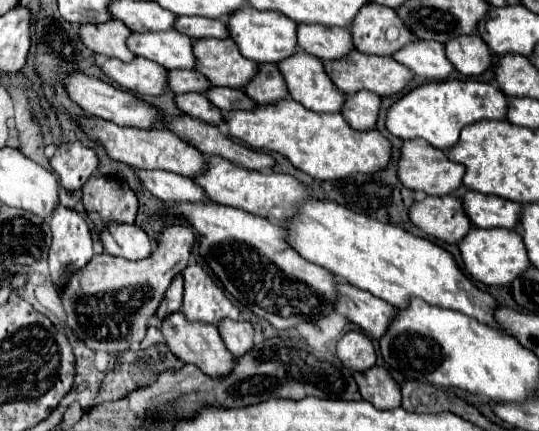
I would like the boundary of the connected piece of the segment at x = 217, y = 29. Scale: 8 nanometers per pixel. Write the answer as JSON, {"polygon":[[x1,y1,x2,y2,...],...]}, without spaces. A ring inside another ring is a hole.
{"polygon":[[177,17,173,23,173,29,179,33,189,35,191,39,201,37,229,37,229,31,223,21,219,19,205,19,205,17]]}

